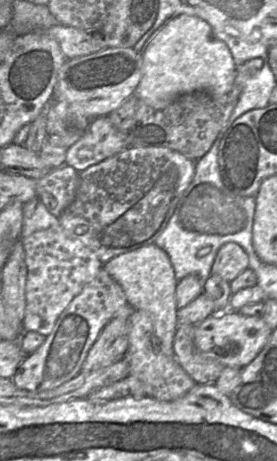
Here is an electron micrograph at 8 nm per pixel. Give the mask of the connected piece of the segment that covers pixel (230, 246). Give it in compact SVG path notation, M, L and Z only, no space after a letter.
M228 242L219 248L212 273L230 283L248 267L248 255L243 248L237 243Z

